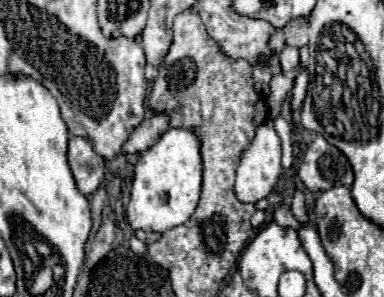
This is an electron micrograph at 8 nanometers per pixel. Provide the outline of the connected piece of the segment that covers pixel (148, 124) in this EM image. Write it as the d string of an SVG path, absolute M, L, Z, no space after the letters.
M169 114L151 116L151 118L143 120L143 122L135 128L135 132L131 134L131 138L125 142L123 150L129 152L129 154L143 152L143 150L147 150L149 146L153 146L167 128L169 128Z

